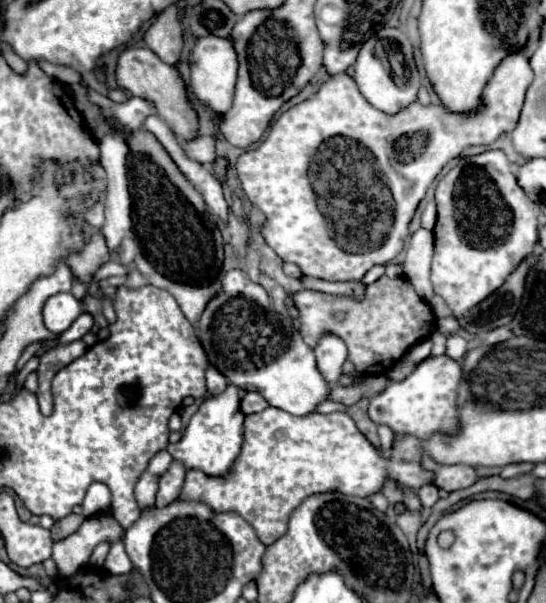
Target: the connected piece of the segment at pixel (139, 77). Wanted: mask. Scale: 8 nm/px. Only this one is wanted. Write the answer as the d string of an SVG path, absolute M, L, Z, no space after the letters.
M128 47L120 53L116 65L116 81L118 87L130 91L134 97L144 97L152 101L160 111L160 117L168 123L168 127L174 131L178 139L192 139L196 135L198 117L186 97L186 89L178 69L162 63L148 47Z

